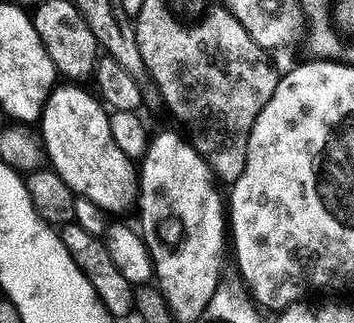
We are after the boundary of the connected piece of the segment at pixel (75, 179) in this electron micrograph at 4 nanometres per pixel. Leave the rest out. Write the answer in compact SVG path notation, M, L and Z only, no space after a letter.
M56 85L47 98L43 117L37 123L46 161L80 199L88 198L103 210L127 210L130 206L132 209L139 192L136 163L117 148L102 101L90 89L82 90L79 86L82 85Z

